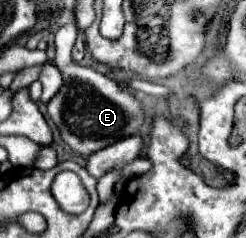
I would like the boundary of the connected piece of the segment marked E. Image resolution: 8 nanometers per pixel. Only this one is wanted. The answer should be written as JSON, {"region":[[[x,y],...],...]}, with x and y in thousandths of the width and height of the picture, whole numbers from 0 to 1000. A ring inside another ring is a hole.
{"region":[[[268,101],[228,134],[228,227],[203,269],[220,269],[244,294],[260,353],[236,378],[236,395],[195,429],[195,479],[211,479],[211,504],[228,513],[260,597],[317,647],[358,655],[423,613],[447,613],[488,580],[553,563],[585,513],[585,471],[569,454],[569,429],[545,403],[528,403],[528,387],[496,370],[480,345],[358,277],[325,277],[317,261],[301,261],[285,235],[301,176],[301,101]]]}

